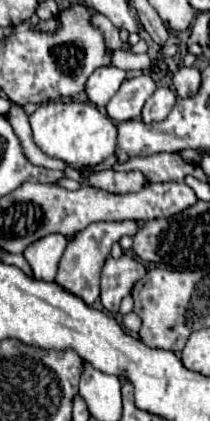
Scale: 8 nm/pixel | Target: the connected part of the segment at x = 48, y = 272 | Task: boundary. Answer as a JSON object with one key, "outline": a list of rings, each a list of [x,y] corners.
{"outline":[[[54,233],[54,235],[46,235],[46,237],[34,241],[30,247],[26,247],[24,257],[30,263],[36,279],[42,279],[46,283],[54,281],[60,257],[66,249],[66,243],[68,243],[66,235]]]}

